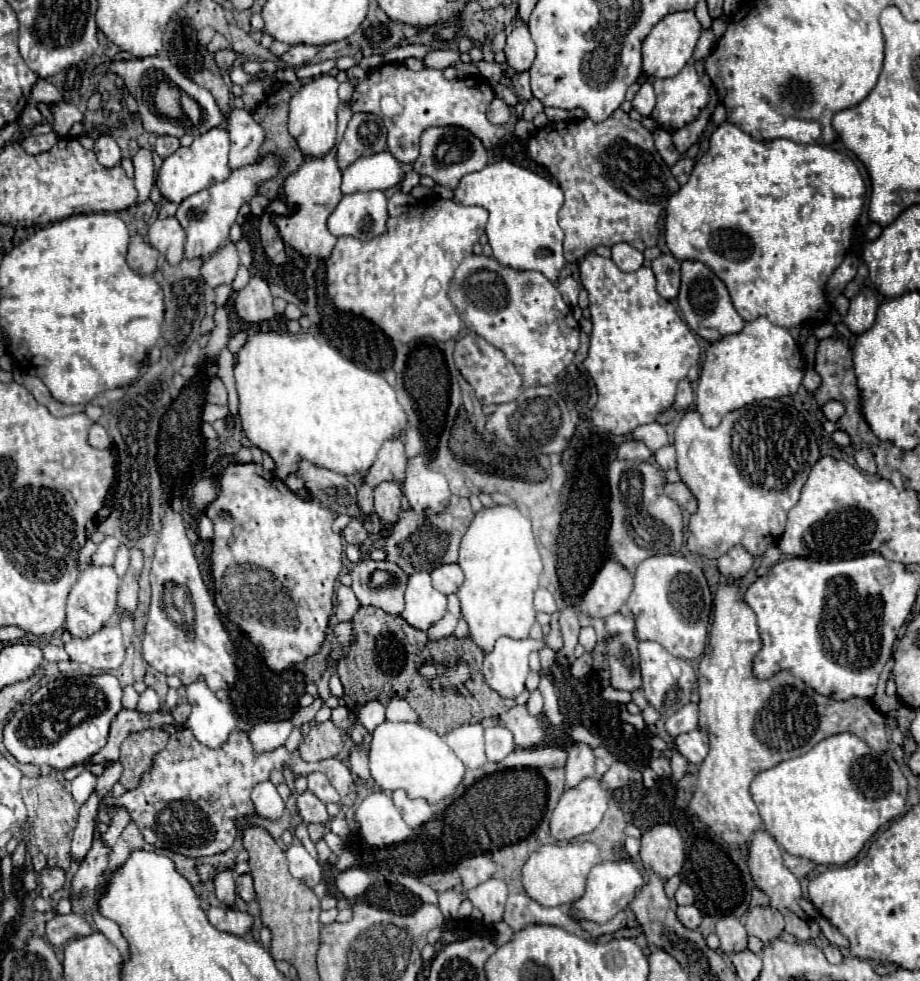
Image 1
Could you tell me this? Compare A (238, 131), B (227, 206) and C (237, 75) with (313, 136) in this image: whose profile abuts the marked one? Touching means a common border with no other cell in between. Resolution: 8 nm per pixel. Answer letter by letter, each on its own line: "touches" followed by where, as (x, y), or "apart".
A: apart
B: apart
C: apart

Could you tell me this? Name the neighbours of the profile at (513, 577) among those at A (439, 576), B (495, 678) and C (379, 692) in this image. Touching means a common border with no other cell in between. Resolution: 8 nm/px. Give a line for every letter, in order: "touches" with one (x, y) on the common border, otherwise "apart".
A: touches (463, 576)
B: touches (508, 637)
C: touches (477, 643)

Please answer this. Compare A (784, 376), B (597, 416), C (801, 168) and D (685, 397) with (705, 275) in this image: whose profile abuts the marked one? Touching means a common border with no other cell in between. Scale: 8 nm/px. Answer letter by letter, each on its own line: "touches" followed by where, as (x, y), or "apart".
A: touches (728, 334)
B: touches (693, 332)
C: touches (722, 281)
D: apart

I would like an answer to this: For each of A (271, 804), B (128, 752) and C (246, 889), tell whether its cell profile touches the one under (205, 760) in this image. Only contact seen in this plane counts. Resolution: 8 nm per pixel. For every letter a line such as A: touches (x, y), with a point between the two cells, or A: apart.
A: touches (251, 791)
B: touches (151, 764)
C: apart

